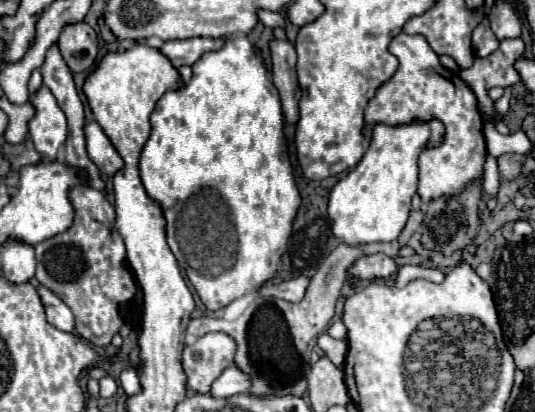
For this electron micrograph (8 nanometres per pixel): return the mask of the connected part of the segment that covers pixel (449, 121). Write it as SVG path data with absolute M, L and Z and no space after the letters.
M401 32L393 38L389 50L399 58L399 68L387 82L377 88L375 96L369 100L365 110L363 136L371 138L371 130L377 124L399 126L411 122L431 122L433 118L441 120L445 126L441 144L425 148L419 156L417 194L423 202L429 202L431 198L439 196L457 194L483 174L483 162L487 156L483 138L483 118L477 108L475 92L457 74L443 68L439 56L431 50L423 34L409 36Z

